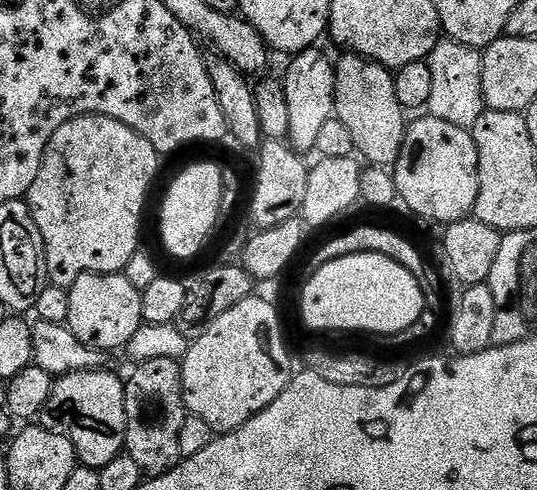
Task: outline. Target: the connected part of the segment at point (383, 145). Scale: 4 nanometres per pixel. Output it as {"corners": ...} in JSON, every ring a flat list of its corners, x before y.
{"corners":[[349,52,341,56,334,67,334,113,344,120,348,132,352,132,355,151,362,153,369,165,393,167,402,151,408,125,407,111,403,110,400,100,396,100,394,74,371,58]]}

